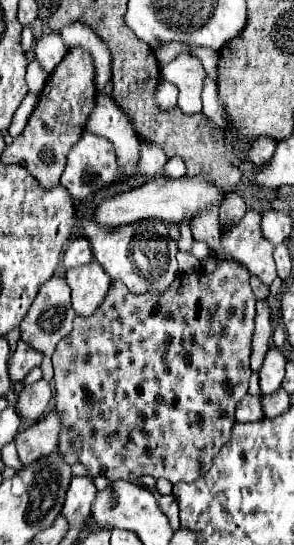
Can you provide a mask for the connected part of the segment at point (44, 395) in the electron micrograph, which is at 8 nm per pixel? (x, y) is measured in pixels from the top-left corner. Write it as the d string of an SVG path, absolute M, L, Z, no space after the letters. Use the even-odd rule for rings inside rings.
M41 379L33 385L25 385L19 393L17 411L27 421L37 421L43 415L43 411L49 407L51 397L53 397L51 385L45 379Z

